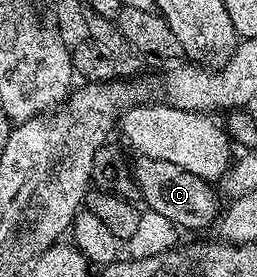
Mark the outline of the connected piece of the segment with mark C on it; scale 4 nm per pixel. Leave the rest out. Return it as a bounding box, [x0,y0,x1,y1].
[131,155,219,232]

